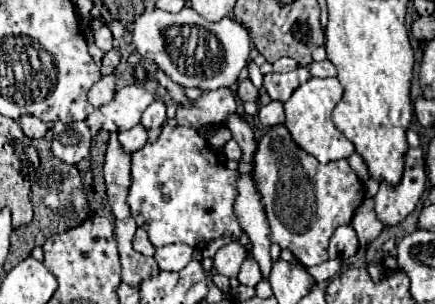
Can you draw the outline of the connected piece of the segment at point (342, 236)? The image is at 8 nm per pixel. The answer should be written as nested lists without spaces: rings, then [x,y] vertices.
[[[341,225],[335,229],[329,241],[329,259],[341,259],[341,257],[353,257],[359,249],[357,235],[351,225]]]

